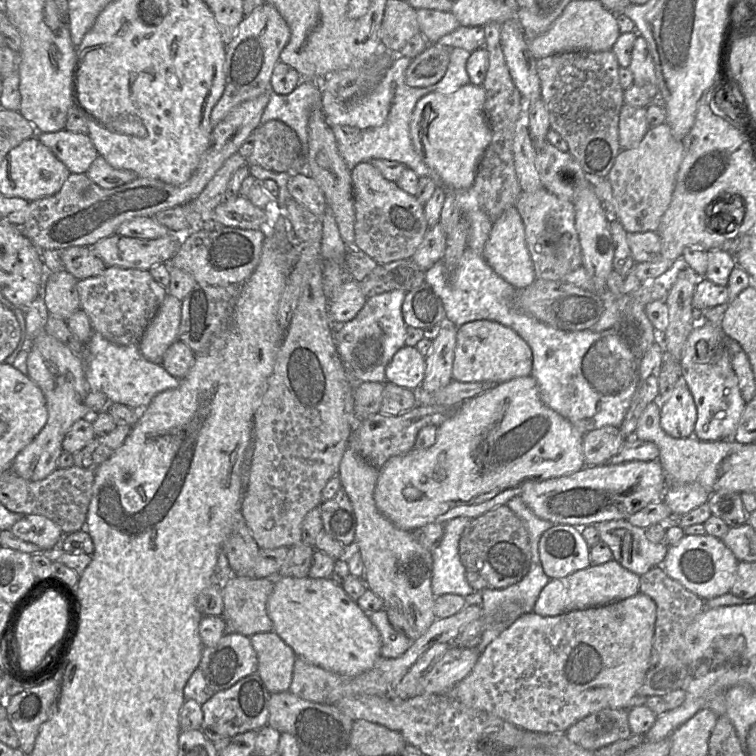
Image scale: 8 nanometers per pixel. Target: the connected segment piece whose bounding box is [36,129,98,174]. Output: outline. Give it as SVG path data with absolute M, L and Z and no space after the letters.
M63 129L36 136L73 174L86 173L98 156L88 134Z

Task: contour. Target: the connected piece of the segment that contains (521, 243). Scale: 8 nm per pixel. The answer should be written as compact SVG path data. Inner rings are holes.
M515 207L508 208L493 222L481 255L497 275L517 290L528 287L536 279L533 262L525 240L525 227Z

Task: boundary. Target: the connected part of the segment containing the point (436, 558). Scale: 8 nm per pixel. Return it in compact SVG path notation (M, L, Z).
M456 517L446 522L440 544L431 551L431 588L435 597L443 594L466 597L474 592L466 580L466 569L461 563L458 550L461 534L470 521L467 517Z

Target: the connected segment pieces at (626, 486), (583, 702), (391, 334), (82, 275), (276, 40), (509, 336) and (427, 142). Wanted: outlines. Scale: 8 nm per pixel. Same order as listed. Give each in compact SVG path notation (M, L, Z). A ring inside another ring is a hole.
M658 460L585 466L570 475L528 482L521 499L539 518L554 524L585 527L610 520L627 520L651 503L663 501L666 475Z
M643 593L607 605L571 610L557 616L541 616L534 611L523 614L488 645L472 671L447 694L469 708L489 712L524 730L540 733L565 733L572 725L592 713L605 708L627 708L629 701L637 695L642 686L649 667L656 617L656 603Z
M393 290L367 298L352 320L334 325L336 349L352 382L387 382L385 368L394 354L405 346L407 325L401 312L405 296L401 290Z
M70 247L59 250L65 271L78 281L100 275L107 266L90 247Z
M263 3L240 22L232 41L226 45L224 73L226 79L222 96L211 111L213 128L241 103L254 99L270 90L270 79L280 53L290 40L290 29L277 9Z
M475 320L457 327L452 380L497 385L532 373L529 345L511 328L490 320Z
M468 83L450 94L430 92L421 97L413 109L410 121L413 146L448 190L472 186L480 159L491 141L492 131L485 117L484 102L482 85Z

